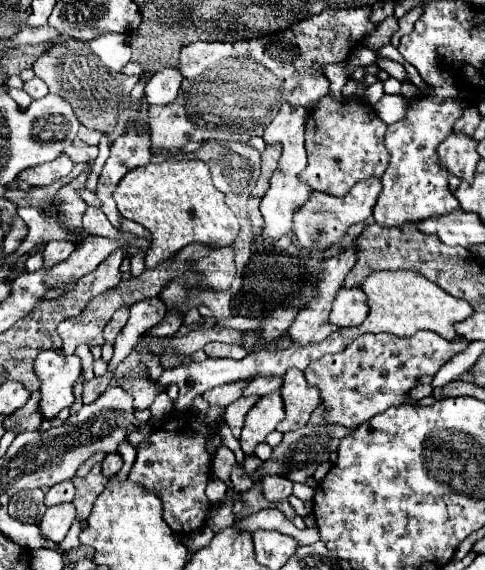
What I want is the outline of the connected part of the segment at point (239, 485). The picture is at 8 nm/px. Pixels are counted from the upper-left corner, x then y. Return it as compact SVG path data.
M234 466L232 474L230 474L230 482L232 482L232 486L234 486L234 492L238 492L238 494L242 494L242 492L246 492L248 488L254 486L254 484L248 480L248 476L244 474L244 468L240 468L240 466Z

